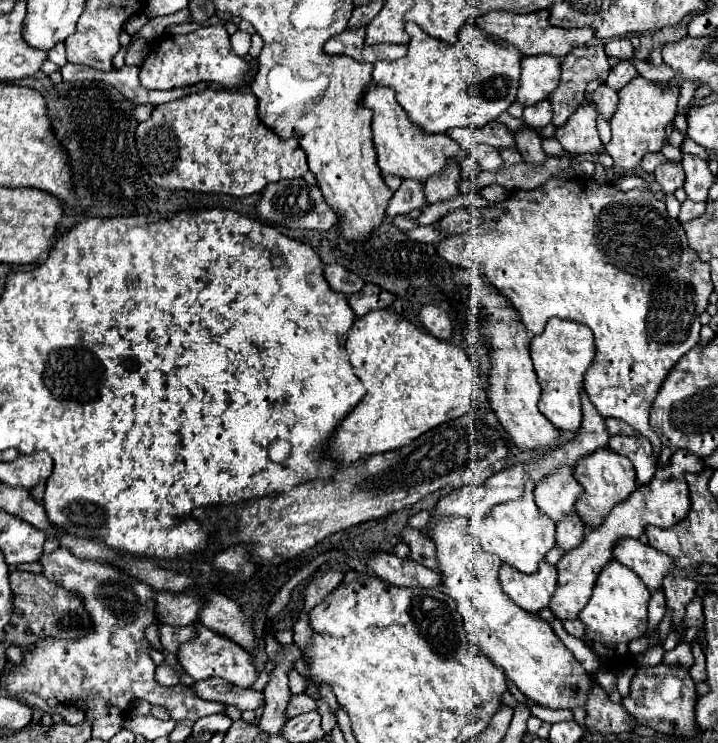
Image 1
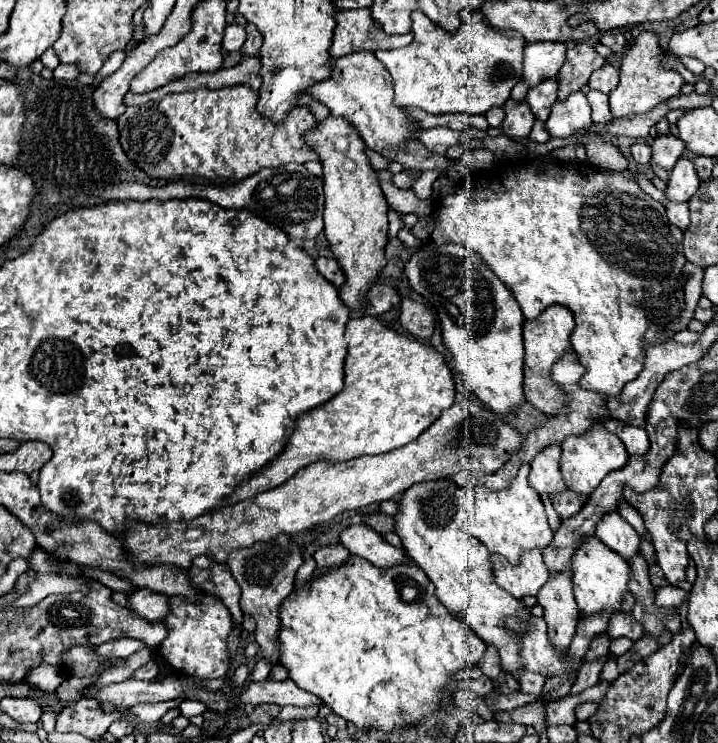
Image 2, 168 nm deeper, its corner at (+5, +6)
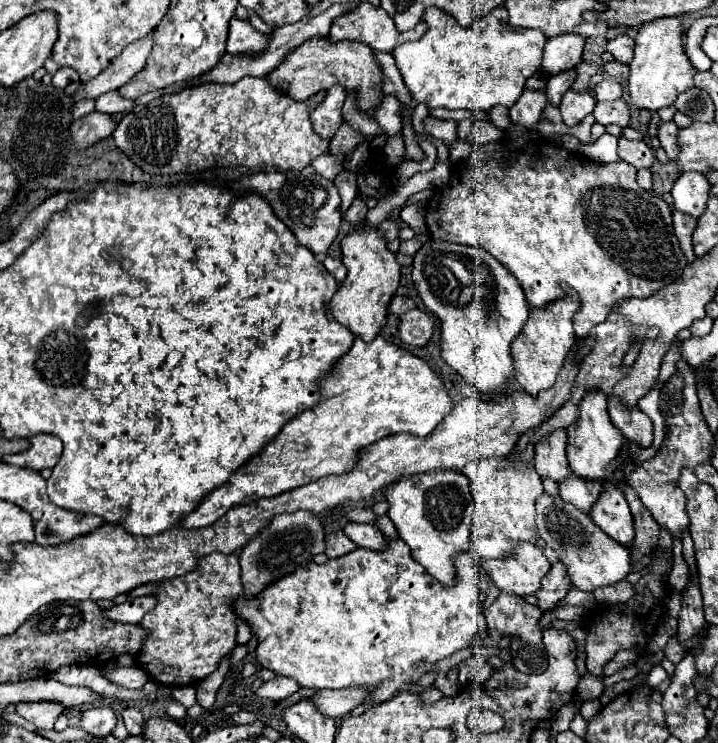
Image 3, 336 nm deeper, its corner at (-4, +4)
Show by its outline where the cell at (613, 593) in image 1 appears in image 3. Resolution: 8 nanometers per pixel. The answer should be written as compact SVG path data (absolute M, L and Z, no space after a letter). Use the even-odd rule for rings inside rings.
M542 494L538 498L536 524L538 534L546 546L558 554L562 564L566 564L568 576L576 588L592 592L596 588L616 584L628 576L630 552L616 540L608 538L586 512L574 508L572 504L566 504L558 494Z

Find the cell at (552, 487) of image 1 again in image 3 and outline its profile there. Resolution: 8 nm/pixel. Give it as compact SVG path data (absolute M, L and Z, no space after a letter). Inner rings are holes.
M552 432L546 440L540 440L536 444L534 466L542 478L550 478L554 482L564 480L570 474L566 460L566 432Z

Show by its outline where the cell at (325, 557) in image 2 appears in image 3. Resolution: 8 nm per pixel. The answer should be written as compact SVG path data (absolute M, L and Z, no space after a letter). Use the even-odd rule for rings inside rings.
M340 530L340 532L334 532L326 538L326 556L328 558L338 558L338 556L344 556L348 552L356 550L356 544Z

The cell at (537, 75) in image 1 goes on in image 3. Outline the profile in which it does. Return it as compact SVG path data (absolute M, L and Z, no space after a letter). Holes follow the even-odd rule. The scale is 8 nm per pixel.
M574 34L548 38L544 48L542 70L548 74L558 74L576 68L578 62L582 62L584 42L586 42L584 36L574 36Z

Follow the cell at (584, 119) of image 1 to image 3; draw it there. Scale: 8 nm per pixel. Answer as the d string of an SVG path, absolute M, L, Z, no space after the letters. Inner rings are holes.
M568 90L560 102L560 112L566 126L576 126L584 116L588 116L596 106L596 100L590 92L572 92Z

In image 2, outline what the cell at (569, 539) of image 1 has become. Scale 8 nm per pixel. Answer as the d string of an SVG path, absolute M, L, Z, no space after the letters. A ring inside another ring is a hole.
M565 490L561 494L555 494L551 500L553 500L553 508L557 510L557 514L561 518L571 518L581 510L581 506L585 504L587 498L581 498L579 494L573 494L571 490Z

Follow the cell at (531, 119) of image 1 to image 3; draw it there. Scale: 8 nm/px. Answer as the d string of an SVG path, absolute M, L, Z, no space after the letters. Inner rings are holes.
M576 68L574 70L566 70L566 72L560 72L560 74L554 74L550 76L548 80L548 88L546 88L546 94L548 94L548 102L552 106L558 106L564 92L570 90L570 86L574 84L576 80Z

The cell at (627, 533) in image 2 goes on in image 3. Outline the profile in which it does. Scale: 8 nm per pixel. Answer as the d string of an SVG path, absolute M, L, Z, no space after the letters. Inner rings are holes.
M608 486L602 490L602 496L590 510L590 518L616 542L626 544L634 540L632 512L624 494L616 486Z

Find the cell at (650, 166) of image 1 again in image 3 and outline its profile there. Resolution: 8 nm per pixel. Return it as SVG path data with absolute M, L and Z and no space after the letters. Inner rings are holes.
M620 138L618 156L620 156L620 160L632 164L634 168L650 168L654 162L654 150L648 148L642 140Z

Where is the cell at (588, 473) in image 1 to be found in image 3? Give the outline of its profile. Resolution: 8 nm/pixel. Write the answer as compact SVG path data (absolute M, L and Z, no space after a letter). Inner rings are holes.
M590 392L590 396L582 398L582 404L578 404L578 420L574 426L568 430L568 458L570 458L570 468L574 474L582 478L592 478L592 480L602 480L604 478L604 468L608 462L616 458L624 444L622 434L614 424L610 422L608 410L606 410L606 394L604 392Z

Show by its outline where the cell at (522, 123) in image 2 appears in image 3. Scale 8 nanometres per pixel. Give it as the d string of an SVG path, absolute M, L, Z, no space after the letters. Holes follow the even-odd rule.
M524 90L522 96L518 98L518 102L510 108L510 118L514 124L532 128L538 124L540 114L544 110L544 106L548 104L546 94L540 90Z

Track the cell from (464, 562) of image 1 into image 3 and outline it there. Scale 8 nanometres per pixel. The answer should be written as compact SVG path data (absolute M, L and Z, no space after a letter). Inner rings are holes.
M426 472L426 476L398 480L398 484L394 484L394 488L386 488L384 494L390 506L388 516L394 522L398 536L412 548L412 558L444 586L452 586L454 556L470 548L474 498L468 478L462 472Z

